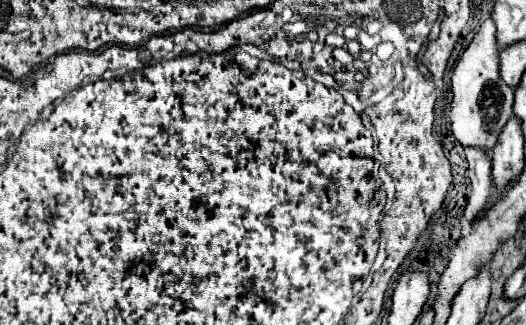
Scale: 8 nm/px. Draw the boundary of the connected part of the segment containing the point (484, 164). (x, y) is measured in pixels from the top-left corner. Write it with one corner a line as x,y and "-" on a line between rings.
466,146
464,148
466,160
468,160
468,178
472,182
472,198
466,206
466,216
474,220
478,212
486,206
488,196
490,196
490,170
492,170
492,158
488,156
486,150
478,146

